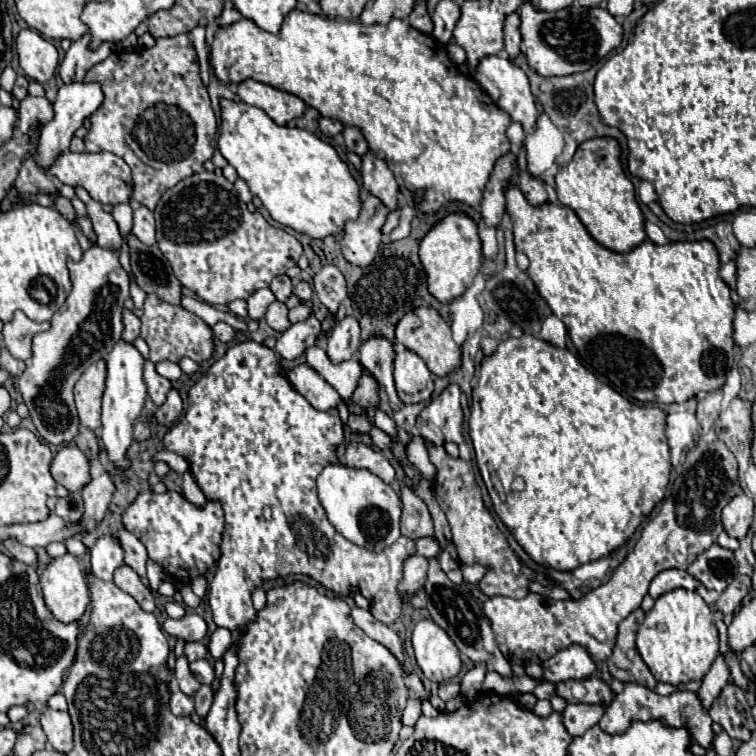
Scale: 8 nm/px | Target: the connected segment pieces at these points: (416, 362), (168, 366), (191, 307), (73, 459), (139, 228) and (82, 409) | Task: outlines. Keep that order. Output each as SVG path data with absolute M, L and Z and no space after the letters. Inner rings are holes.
M395 344L395 366L393 366L395 388L405 404L425 402L433 392L433 378L425 362L401 344Z
M159 362L155 368L157 368L157 372L159 372L161 376L165 376L165 378L171 380L171 382L177 382L177 380L183 376L179 364L175 364L175 362Z
M181 296L181 306L193 314L197 314L201 320L205 320L209 326L215 326L217 322L227 322L229 326L233 326L235 330L239 332L247 332L247 322L243 318L237 318L235 314L231 312L223 312L223 310L217 310L215 306L203 302L203 300L197 300L197 298L191 298L191 296Z
M65 446L55 454L51 464L51 474L69 492L79 492L91 480L89 460L79 448Z
M139 206L133 214L133 230L131 230L137 238L141 238L141 242L145 242L147 246L155 244L155 218L153 212L145 206Z
M105 360L89 366L75 384L75 404L83 426L97 430L101 426L101 396L105 390Z

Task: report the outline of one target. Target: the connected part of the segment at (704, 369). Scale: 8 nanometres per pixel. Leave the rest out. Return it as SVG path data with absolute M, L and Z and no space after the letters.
M509 182L507 188L505 188L505 208L507 208L507 212L509 212L511 220L513 220L515 248L519 252L527 254L527 258L529 258L529 268L527 268L529 278L533 280L533 284L537 286L537 292L545 298L545 302L553 310L553 314L565 322L569 338L571 338L573 346L577 348L579 358L585 364L585 368L589 372L593 372L601 382L609 384L617 392L623 392L623 394L631 396L631 398L635 398L639 402L657 402L657 404L687 402L699 390L713 392L713 390L719 390L723 386L725 376L731 370L731 362L733 362L733 338L731 338L731 334L733 334L735 306L733 306L733 302L729 298L729 286L719 278L719 254L717 254L717 248L713 246L713 242L709 242L709 240L669 242L665 246L657 246L651 240L645 240L637 248L633 248L631 252L619 254L619 252L613 252L613 250L607 250L605 246L601 246L587 232L587 228L583 226L583 222L579 220L579 216L571 208L561 206L561 204L553 204L553 202L545 202L541 206L531 206L515 182Z

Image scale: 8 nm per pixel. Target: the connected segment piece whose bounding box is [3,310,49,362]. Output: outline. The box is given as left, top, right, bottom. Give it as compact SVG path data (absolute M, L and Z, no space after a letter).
M17 310L15 318L3 326L3 342L13 358L27 362L31 358L31 338L43 330L49 330L49 322L33 322Z

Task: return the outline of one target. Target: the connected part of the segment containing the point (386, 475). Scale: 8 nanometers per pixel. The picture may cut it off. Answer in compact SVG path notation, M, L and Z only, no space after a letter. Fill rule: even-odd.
M349 442L347 450L345 450L345 462L347 466L357 466L357 468L367 468L373 474L377 474L383 482L391 482L395 478L395 470L389 464L389 460L373 450L371 446L363 444L363 442Z

